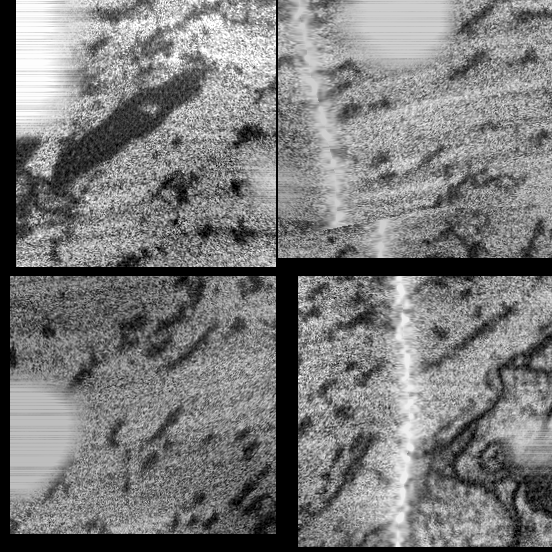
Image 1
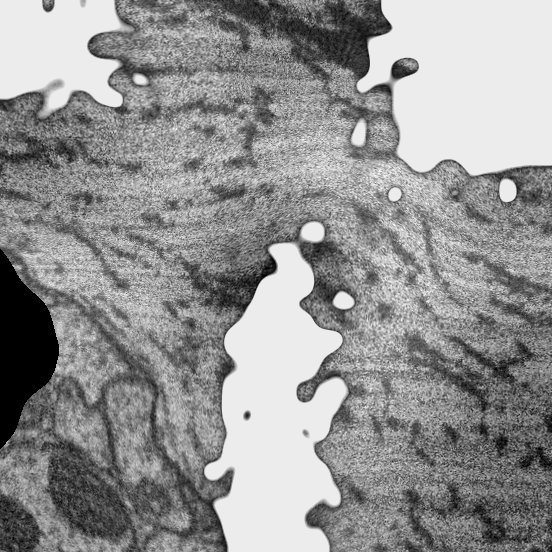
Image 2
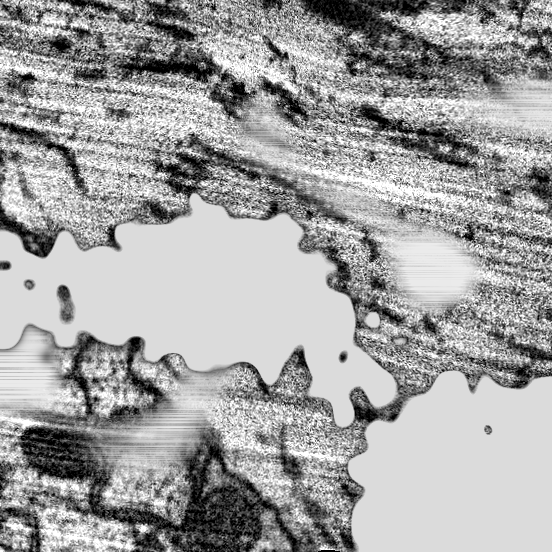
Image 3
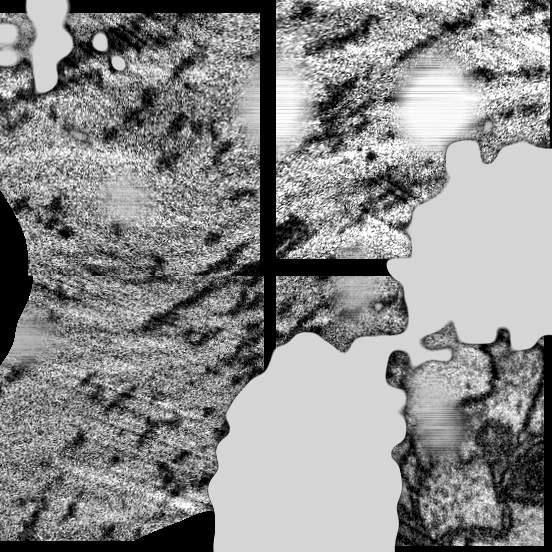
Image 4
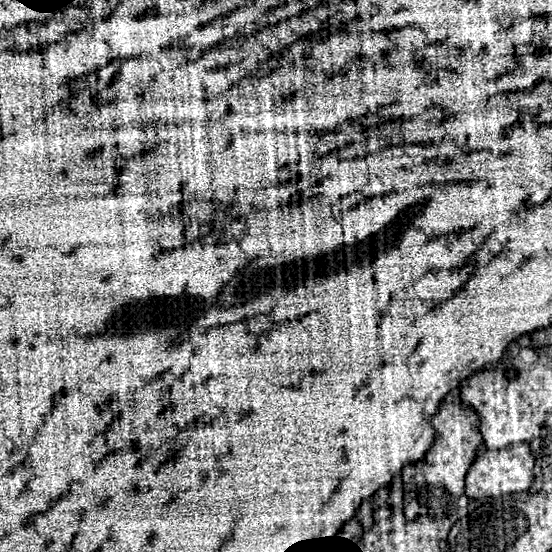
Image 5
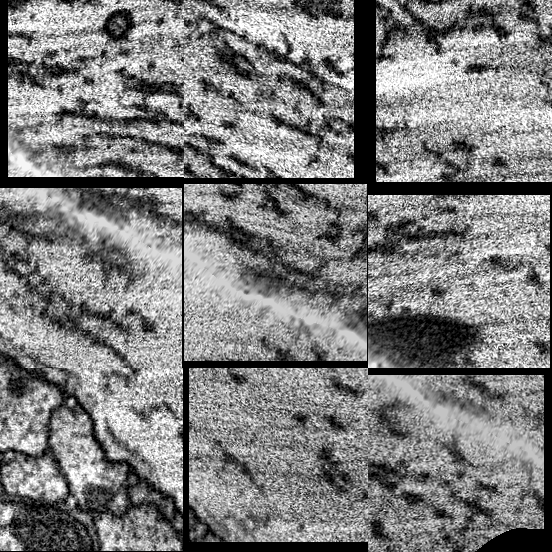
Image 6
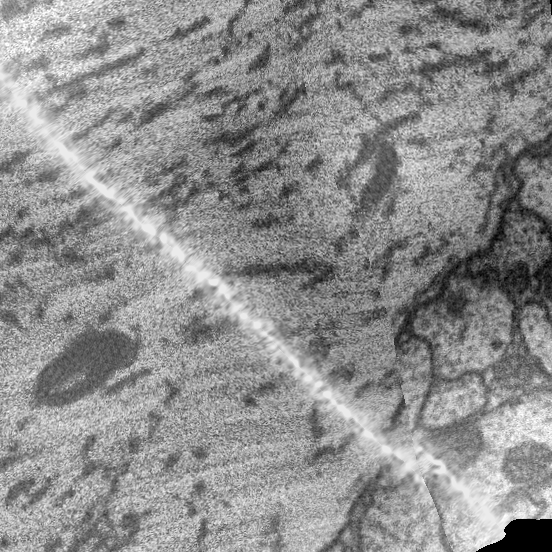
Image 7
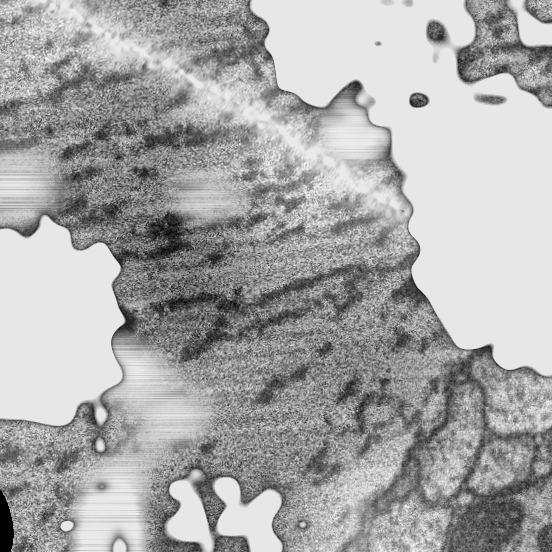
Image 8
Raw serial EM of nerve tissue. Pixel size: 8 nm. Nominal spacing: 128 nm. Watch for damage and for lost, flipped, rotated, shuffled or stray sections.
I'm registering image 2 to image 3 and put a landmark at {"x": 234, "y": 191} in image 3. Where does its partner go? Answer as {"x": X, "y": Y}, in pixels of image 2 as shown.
{"x": 238, "y": 235}

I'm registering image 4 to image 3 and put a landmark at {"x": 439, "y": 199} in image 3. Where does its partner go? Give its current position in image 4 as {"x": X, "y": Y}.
{"x": 195, "y": 236}

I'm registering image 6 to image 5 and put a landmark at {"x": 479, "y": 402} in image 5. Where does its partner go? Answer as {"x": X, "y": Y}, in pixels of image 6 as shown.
{"x": 42, "y": 410}

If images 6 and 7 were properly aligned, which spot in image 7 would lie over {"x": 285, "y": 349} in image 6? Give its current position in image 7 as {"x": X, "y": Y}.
{"x": 193, "y": 368}

